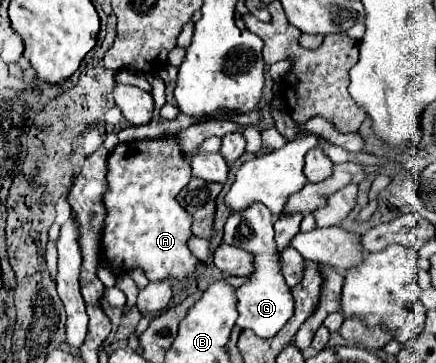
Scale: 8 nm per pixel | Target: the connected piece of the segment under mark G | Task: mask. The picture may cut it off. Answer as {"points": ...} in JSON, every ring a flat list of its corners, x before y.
{"points":[[254,202,240,212,232,212,224,224,224,242,232,244,232,246,240,246,244,250,250,250,256,256,256,266,250,276,250,282,246,282,244,286,240,286,236,290,236,296,238,296,236,326,242,330,250,328,260,338,276,336,276,332,288,322,288,318,292,316,292,310,294,310,290,288,286,286,284,278,280,274,280,254,274,244,274,228,272,228,274,220,276,218,262,202]]}

